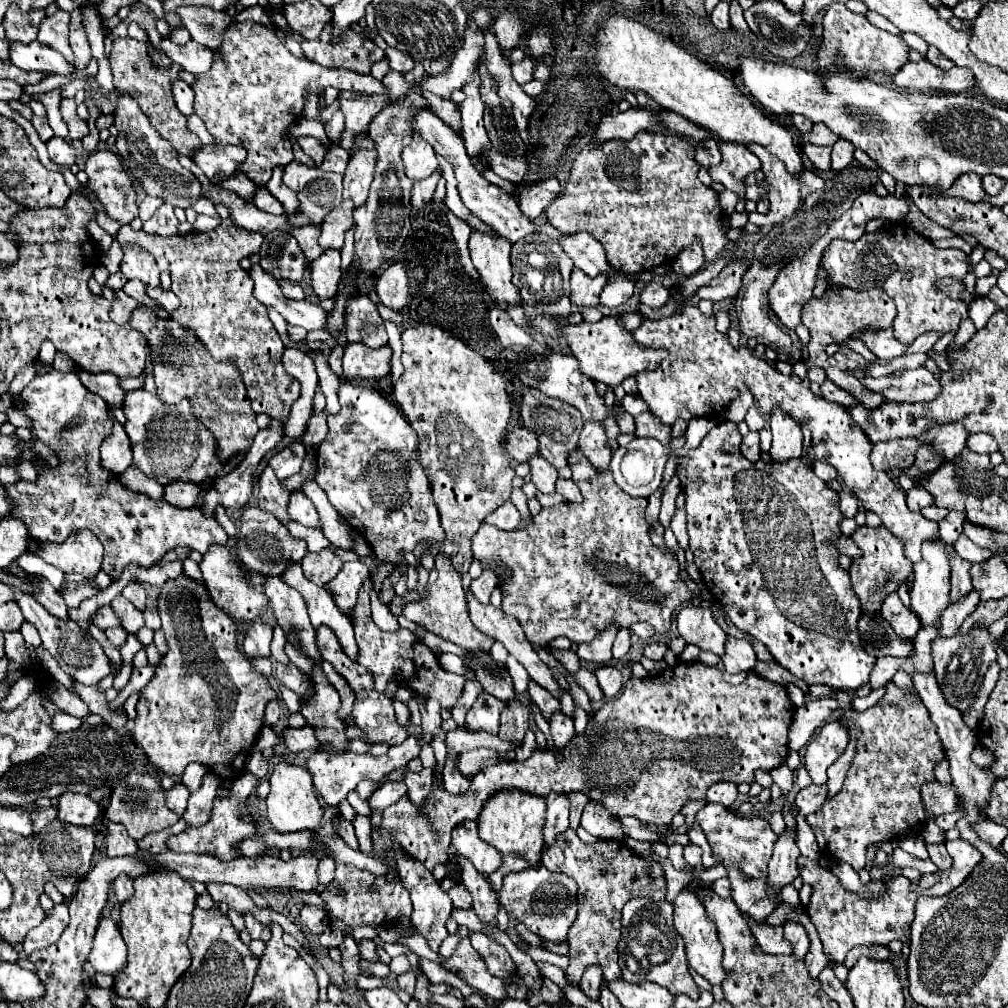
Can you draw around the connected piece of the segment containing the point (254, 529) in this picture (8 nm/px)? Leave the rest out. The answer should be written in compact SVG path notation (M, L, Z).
M245 507L241 513L241 535L237 537L237 557L255 573L263 577L281 577L289 561L301 561L307 553L307 543L295 539L285 525L273 517L273 513L261 511L259 507Z

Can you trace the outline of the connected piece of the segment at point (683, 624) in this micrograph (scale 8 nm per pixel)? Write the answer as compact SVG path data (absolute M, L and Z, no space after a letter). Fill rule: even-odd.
M695 605L683 607L677 615L677 629L687 643L699 645L701 651L711 651L717 655L725 653L727 633L715 621L711 609Z

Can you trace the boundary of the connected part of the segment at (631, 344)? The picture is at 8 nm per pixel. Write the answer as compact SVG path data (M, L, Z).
M611 315L603 317L597 323L567 325L563 327L563 337L569 343L571 353L579 359L581 371L593 381L603 381L605 385L611 385L611 387L621 385L623 379L635 377L641 371L657 369L657 365L661 365L661 361L667 357L665 349L651 349L651 347L637 343L631 331L623 327L619 317L611 317Z

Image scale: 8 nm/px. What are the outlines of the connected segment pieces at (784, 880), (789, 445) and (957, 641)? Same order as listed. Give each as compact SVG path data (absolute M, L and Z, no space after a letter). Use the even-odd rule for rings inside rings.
M797 827L785 829L775 845L773 857L769 861L769 893L777 893L781 887L789 885L797 877L797 857L799 847L795 843Z
M775 409L771 413L771 433L773 433L773 445L769 455L773 461L789 461L801 457L803 449L803 431L797 421L787 417L785 411Z
M973 629L967 635L953 635L953 637L937 637L931 643L931 657L933 657L933 671L937 683L941 685L941 693L949 705L957 711L965 713L971 709L973 701L979 693L979 683L983 683L987 667L995 661L995 641L987 635L987 629Z

